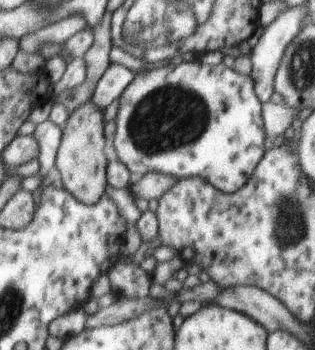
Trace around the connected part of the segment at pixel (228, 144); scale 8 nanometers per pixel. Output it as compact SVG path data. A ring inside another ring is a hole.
M201 62L167 64L153 70L141 70L134 74L131 83L119 96L115 116L113 147L119 160L131 177L151 172L171 176L173 179L207 178L211 186L219 186L223 192L236 192L249 180L263 155L263 126L259 116L261 104L254 94L254 82L250 76L235 72L225 64L209 66Z

